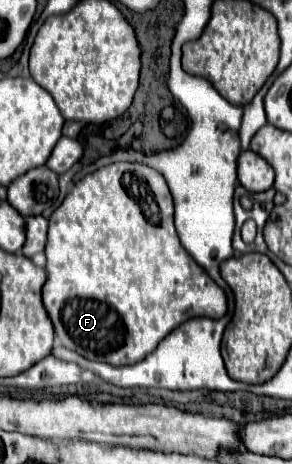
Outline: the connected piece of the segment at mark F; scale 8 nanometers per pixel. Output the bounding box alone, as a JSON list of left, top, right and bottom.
[42,162,228,366]

